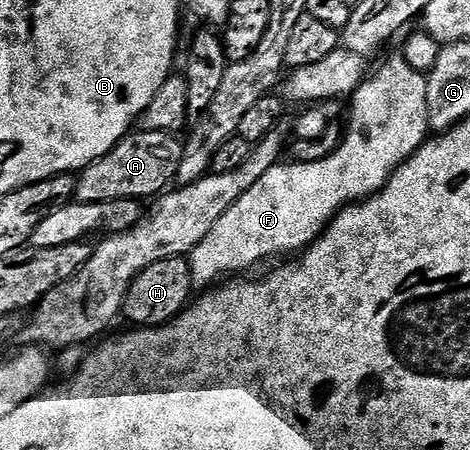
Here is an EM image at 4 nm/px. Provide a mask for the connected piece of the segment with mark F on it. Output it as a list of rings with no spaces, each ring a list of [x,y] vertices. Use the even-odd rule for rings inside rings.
[[[402,55],[391,57],[375,74],[362,81],[349,98],[351,114],[345,120],[343,141],[340,142],[325,159],[317,159],[317,163],[280,163],[274,165],[217,223],[213,223],[213,231],[193,247],[189,255],[191,263],[191,279],[194,288],[206,290],[232,275],[243,275],[246,269],[267,261],[270,257],[287,259],[292,255],[302,254],[327,228],[328,223],[347,205],[357,201],[365,201],[377,191],[387,186],[390,179],[416,151],[428,140],[431,124],[429,123],[429,103],[427,102],[427,79],[419,73]]]

